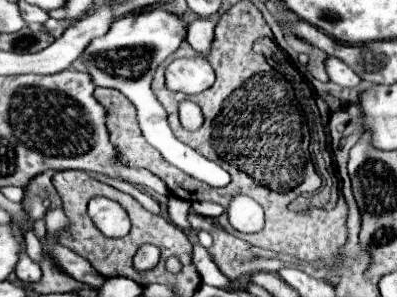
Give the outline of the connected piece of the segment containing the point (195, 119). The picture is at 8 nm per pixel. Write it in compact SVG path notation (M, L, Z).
M184 101L180 105L180 121L182 121L184 129L196 131L202 125L202 121L204 121L200 107L196 103L192 103L192 101Z

